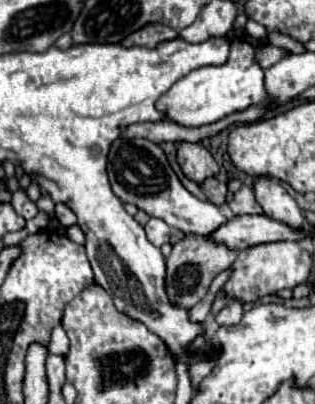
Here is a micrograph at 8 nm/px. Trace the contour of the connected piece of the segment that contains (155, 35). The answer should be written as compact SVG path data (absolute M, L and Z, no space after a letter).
M149 23L143 29L127 35L123 45L157 45L157 41L165 41L165 37L177 37L179 33L163 23Z

